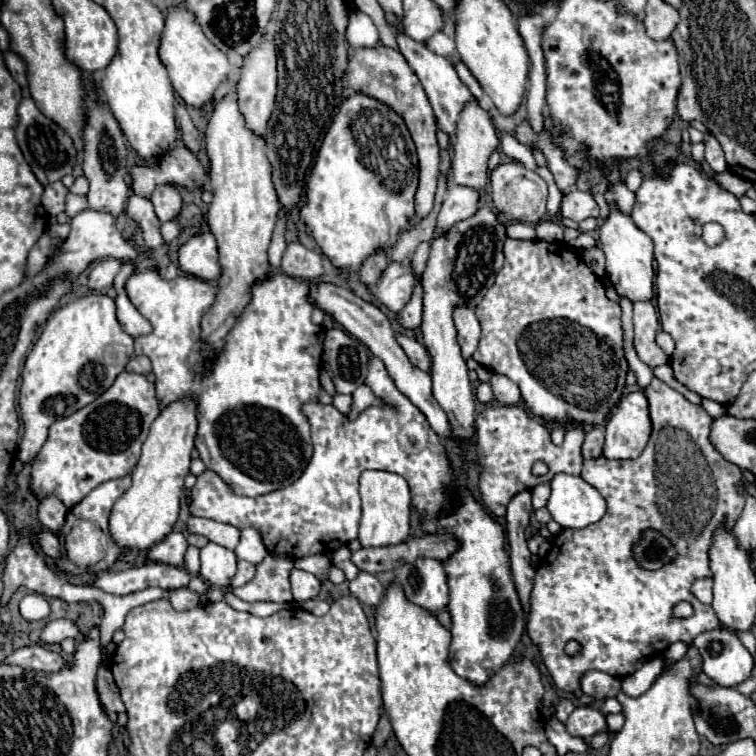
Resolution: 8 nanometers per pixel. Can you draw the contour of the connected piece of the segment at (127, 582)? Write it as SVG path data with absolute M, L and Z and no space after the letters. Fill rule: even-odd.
M142 564L128 568L124 572L98 572L94 578L94 586L110 592L114 596L124 596L124 594L134 594L138 590L144 590L148 586L158 586L158 588L184 588L190 582L190 574L186 568L170 566L170 564Z

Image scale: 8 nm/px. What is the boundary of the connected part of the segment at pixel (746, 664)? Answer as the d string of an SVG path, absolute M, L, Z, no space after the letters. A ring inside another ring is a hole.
M730 630L702 632L692 640L702 656L702 672L722 686L736 686L746 680L754 668L750 652Z

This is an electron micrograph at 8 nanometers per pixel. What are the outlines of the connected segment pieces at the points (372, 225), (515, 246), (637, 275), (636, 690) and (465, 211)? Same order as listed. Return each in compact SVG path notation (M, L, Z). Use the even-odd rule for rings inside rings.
M354 94L354 96L350 96L350 98L346 98L342 102L338 114L332 120L332 126L330 126L328 134L322 140L316 164L314 164L310 180L308 180L308 190L306 190L308 202L300 210L300 218L310 228L310 232L314 236L316 244L320 246L320 250L332 260L332 264L336 268L340 268L342 272L356 272L358 264L362 264L362 260L366 260L366 256L370 256L370 252L374 252L374 248L386 248L386 250L392 248L396 244L396 240L398 240L398 232L412 226L412 220L414 220L414 192L416 192L416 188L418 188L418 158L416 158L414 142L410 138L410 132L408 132L404 120L402 120L402 116L398 116L390 106L386 106L384 102L380 102L376 98L370 98L366 94Z
M506 238L506 242L504 242L504 266L496 274L492 288L488 288L482 302L476 306L476 316L478 316L480 326L482 326L482 336L480 336L478 350L474 352L472 358L478 364L486 366L488 370L504 374L510 380L514 380L520 386L524 402L532 408L532 412L536 416L542 416L548 422L554 420L554 422L560 422L560 424L566 424L566 422L600 424L616 408L616 402L622 396L626 372L628 372L628 362L624 358L624 334L622 334L622 324L620 324L620 306L606 298L606 288L604 288L602 280L594 272L590 272L590 268L584 264L584 260L580 258L580 254L576 250L568 248L566 244L548 244L544 240L512 240L512 238Z
M610 202L608 204L610 214L600 226L598 244L602 252L606 254L606 276L616 284L616 292L628 296L634 300L650 300L652 298L652 280L654 280L654 252L652 252L652 240L648 234L644 234L630 214L620 212L620 208Z
M654 658L650 662L646 662L640 670L636 670L634 674L628 674L622 678L622 692L626 696L642 696L646 690L652 686L652 682L660 676L662 672L662 664L664 660L662 658Z
M452 184L448 188L446 200L444 200L442 210L438 214L434 238L444 236L456 222L474 216L476 210L478 210L476 204L478 204L478 192L474 192L472 188L458 188L458 186Z

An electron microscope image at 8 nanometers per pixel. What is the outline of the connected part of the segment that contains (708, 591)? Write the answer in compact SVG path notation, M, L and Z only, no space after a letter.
M706 578L706 580L696 580L692 592L694 592L694 596L696 596L700 602L710 604L710 600L712 600L712 584L710 584L710 578Z

